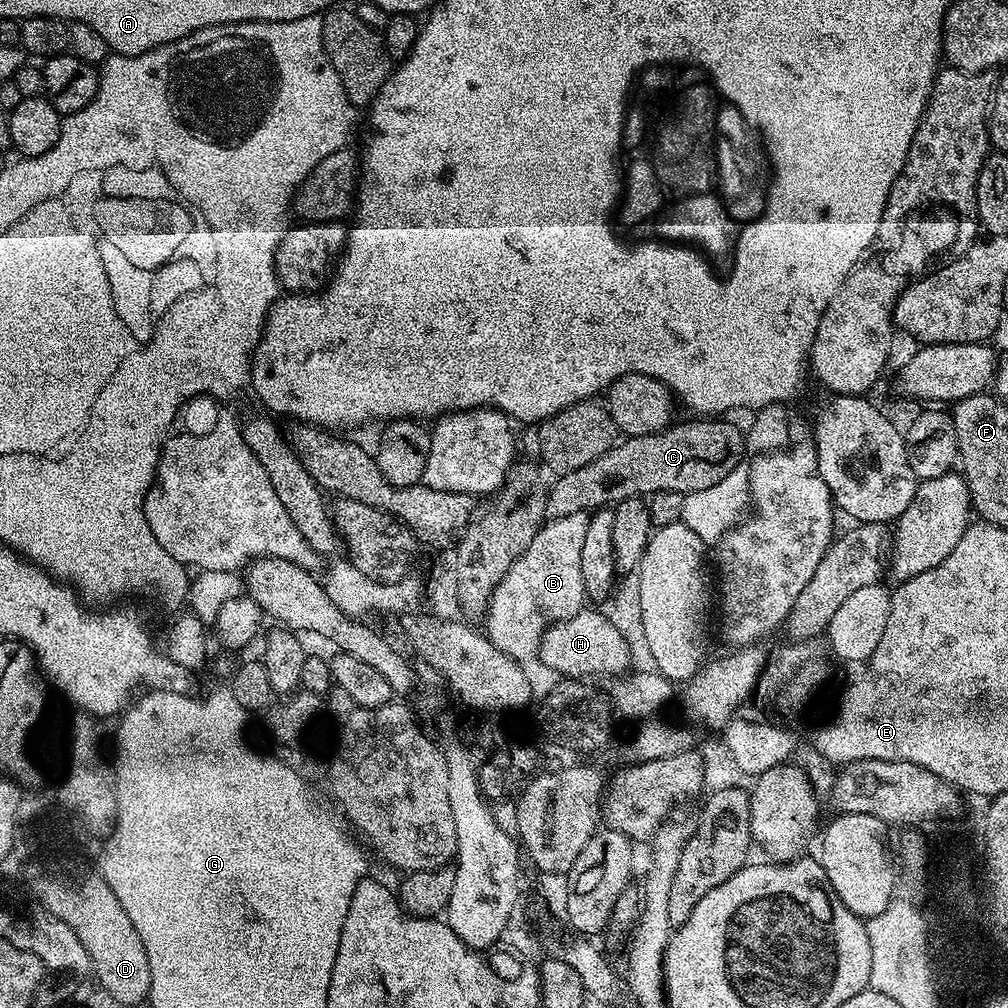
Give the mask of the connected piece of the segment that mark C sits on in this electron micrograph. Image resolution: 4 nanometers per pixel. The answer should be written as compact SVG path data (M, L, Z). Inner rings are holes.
M692 418L689 424L677 423L653 436L621 439L606 454L594 458L594 462L557 479L560 481L547 493L547 519L604 510L624 499L651 497L653 492L698 493L718 486L737 471L735 468L746 453L745 433L724 420L727 419Z

